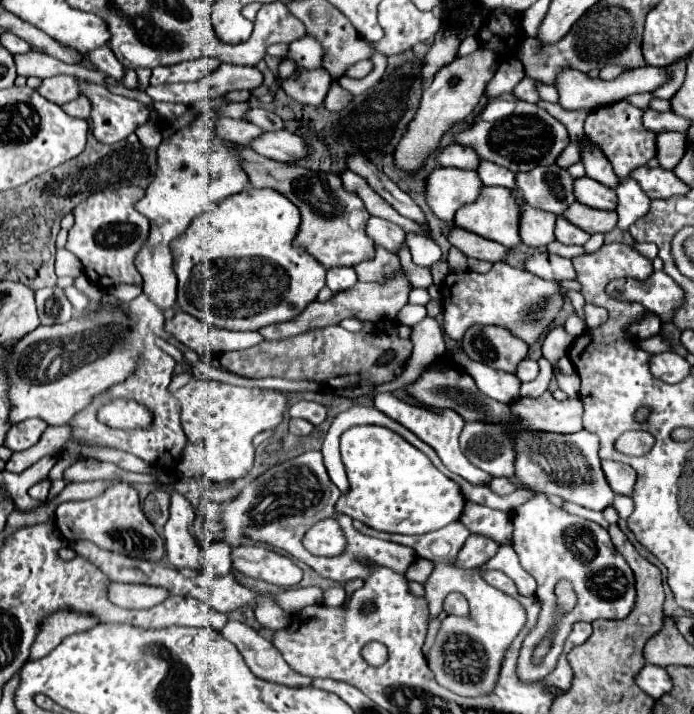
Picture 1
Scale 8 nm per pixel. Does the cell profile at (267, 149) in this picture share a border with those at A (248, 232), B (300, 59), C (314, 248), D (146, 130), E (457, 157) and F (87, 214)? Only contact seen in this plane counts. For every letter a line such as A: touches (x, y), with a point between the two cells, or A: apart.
A: apart
B: apart
C: touches (269, 157)
D: apart
E: apart
F: apart

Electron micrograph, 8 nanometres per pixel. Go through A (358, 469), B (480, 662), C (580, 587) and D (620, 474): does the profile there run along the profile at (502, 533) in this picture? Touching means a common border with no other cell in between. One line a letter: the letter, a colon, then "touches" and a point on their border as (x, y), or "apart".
A: touches (461, 511)
B: touches (465, 526)
C: touches (512, 527)
D: apart

